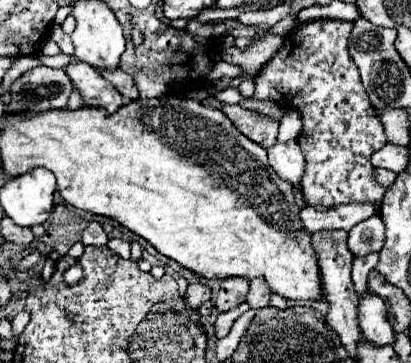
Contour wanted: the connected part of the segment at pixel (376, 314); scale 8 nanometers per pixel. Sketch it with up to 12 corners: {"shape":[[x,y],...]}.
{"shape":[[367,291],[359,301],[363,337],[379,347],[395,343],[383,299]]}

